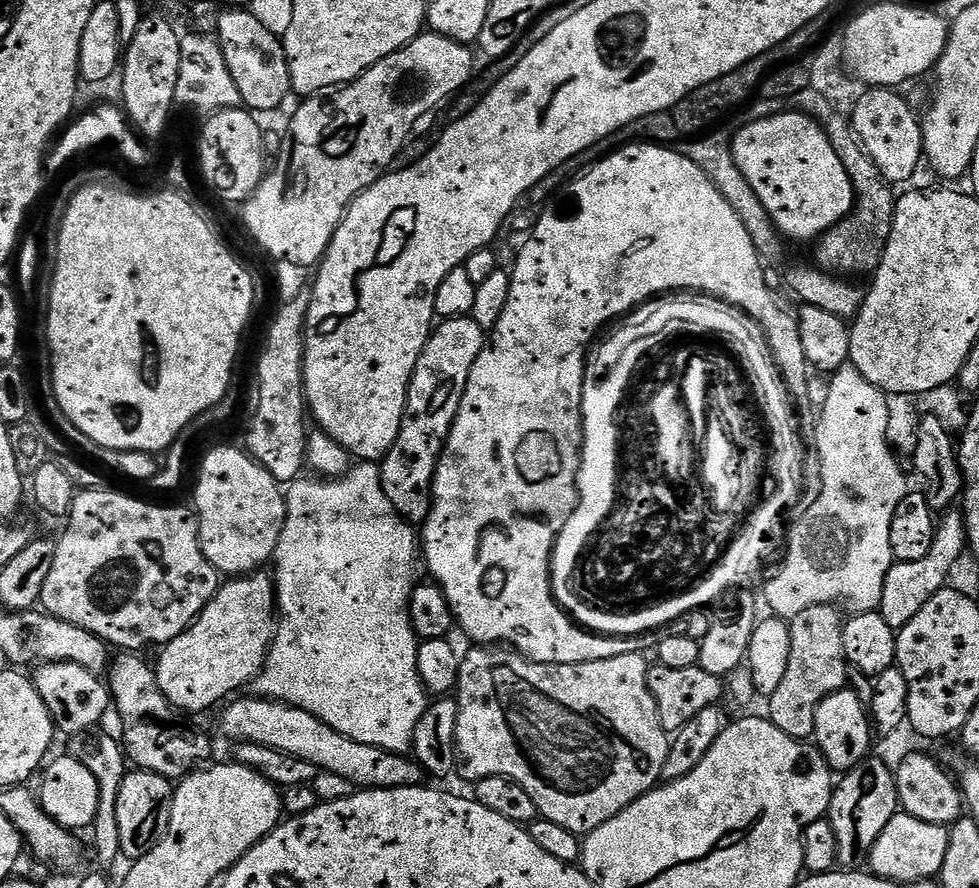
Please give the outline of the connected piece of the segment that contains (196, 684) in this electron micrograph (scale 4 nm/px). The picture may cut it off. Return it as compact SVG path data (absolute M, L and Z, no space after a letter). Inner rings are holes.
M257 570L247 576L221 583L216 597L202 610L200 618L188 631L159 649L160 661L154 664L158 686L173 708L181 713L204 712L219 700L227 701L239 688L253 683L268 660L268 651L276 636L278 609L276 607L276 581L267 571Z

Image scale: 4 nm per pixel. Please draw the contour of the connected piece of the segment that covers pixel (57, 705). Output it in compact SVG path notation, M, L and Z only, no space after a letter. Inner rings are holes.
M42 664L35 669L34 683L38 694L42 694L42 702L46 702L52 720L63 735L65 732L68 736L78 736L77 738L80 738L91 733L93 731L91 728L95 724L97 727L110 711L109 685L103 679L100 681L100 679L101 677L97 673L86 670L77 664Z

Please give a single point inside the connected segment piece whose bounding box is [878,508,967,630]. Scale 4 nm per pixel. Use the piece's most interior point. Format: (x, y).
(908, 586)

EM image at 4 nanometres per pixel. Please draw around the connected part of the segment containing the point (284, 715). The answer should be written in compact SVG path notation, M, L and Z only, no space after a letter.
M267 698L255 699L233 699L227 705L229 708L220 718L222 735L229 736L233 742L270 747L282 755L312 763L321 773L329 772L330 775L337 776L348 784L356 784L352 786L360 790L414 788L421 783L422 769L415 759L398 752L387 752L381 748L366 746L362 742L354 742L338 734L338 730L326 726L326 722L322 722L314 714L295 708L292 704L281 704Z

